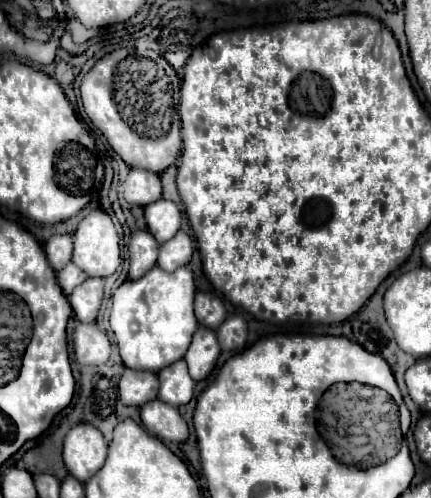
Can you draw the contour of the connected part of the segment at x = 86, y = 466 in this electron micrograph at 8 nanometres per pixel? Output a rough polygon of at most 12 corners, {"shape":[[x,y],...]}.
{"shape":[[89,423],[63,441],[63,461],[79,481],[107,459],[107,441]]}

